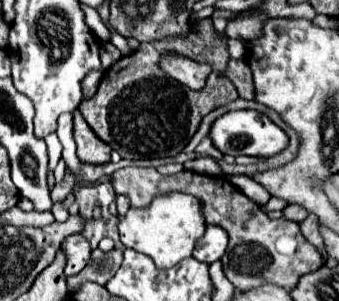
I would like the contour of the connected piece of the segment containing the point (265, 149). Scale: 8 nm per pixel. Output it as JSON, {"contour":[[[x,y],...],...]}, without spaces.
{"contour":[[[245,109],[245,111],[229,111],[215,119],[209,131],[211,143],[223,153],[223,155],[249,155],[249,157],[271,157],[273,153],[279,153],[287,147],[287,135],[283,129],[279,129],[269,117],[263,113]]]}

